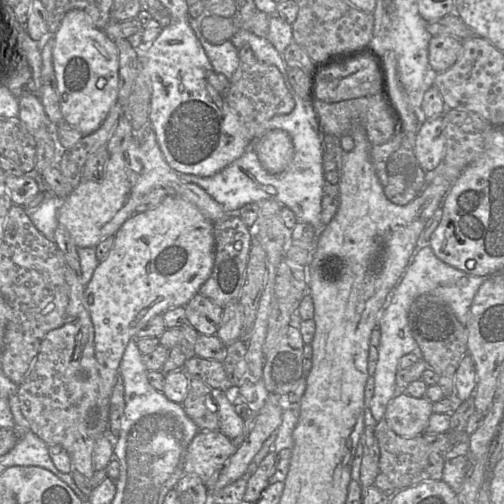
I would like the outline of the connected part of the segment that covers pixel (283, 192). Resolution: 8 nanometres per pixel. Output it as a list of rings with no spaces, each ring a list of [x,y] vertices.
[[[284,80],[284,83],[295,102],[293,111],[289,114],[275,115],[261,124],[255,132],[255,140],[273,129],[282,129],[290,135],[294,146],[294,155],[283,172],[279,174],[267,172],[261,165],[257,153],[253,149],[253,142],[251,142],[241,157],[212,176],[201,177],[181,172],[178,172],[177,175],[183,182],[200,186],[222,206],[226,213],[238,213],[238,210],[246,203],[273,199],[282,206],[290,208],[295,214],[297,223],[309,223],[316,229],[323,229],[325,226],[321,222],[321,200],[325,182],[322,163],[323,133],[317,114],[308,98],[302,99],[289,80]]]

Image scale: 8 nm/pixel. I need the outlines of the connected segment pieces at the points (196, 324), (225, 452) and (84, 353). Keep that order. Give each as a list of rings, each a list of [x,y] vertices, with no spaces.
[[[197,293],[184,308],[188,323],[199,334],[216,335],[221,323],[222,307]]]
[[[219,430],[199,431],[187,448],[184,472],[197,474],[210,492],[211,483],[235,450],[232,440]]]
[[[67,264],[64,265],[65,280],[69,286],[69,303],[65,323],[51,330],[43,338],[39,352],[22,382],[17,388],[21,412],[29,423],[29,429],[49,445],[60,445],[71,459],[72,470],[81,473],[87,480],[94,473],[92,452],[99,436],[108,431],[109,407],[99,394],[100,377],[94,351],[94,327],[85,306],[85,287],[78,274]]]

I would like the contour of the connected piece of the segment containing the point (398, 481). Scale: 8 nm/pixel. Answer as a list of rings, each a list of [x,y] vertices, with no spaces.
[[[385,418],[375,427],[378,439],[380,458],[379,470],[384,473],[397,490],[417,485],[424,481],[441,480],[444,468],[444,456],[433,450],[423,435],[405,438],[397,435],[388,425]]]

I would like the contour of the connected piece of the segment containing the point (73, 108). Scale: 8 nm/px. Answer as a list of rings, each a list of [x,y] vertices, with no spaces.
[[[80,9],[65,14],[53,39],[53,67],[63,120],[84,136],[89,135],[101,126],[117,103],[119,59],[115,41],[96,28]]]

